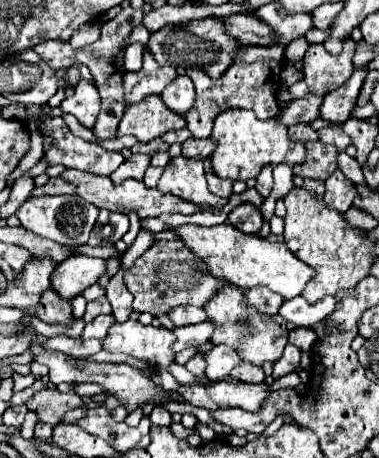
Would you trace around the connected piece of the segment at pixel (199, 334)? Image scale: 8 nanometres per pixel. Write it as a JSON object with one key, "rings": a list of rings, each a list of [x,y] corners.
{"rings":[[[205,320],[201,324],[195,324],[195,326],[183,326],[183,328],[175,328],[173,334],[177,336],[177,342],[175,342],[175,352],[181,352],[189,346],[201,346],[205,344],[211,334],[215,330],[215,324],[211,324],[211,320]]]}

